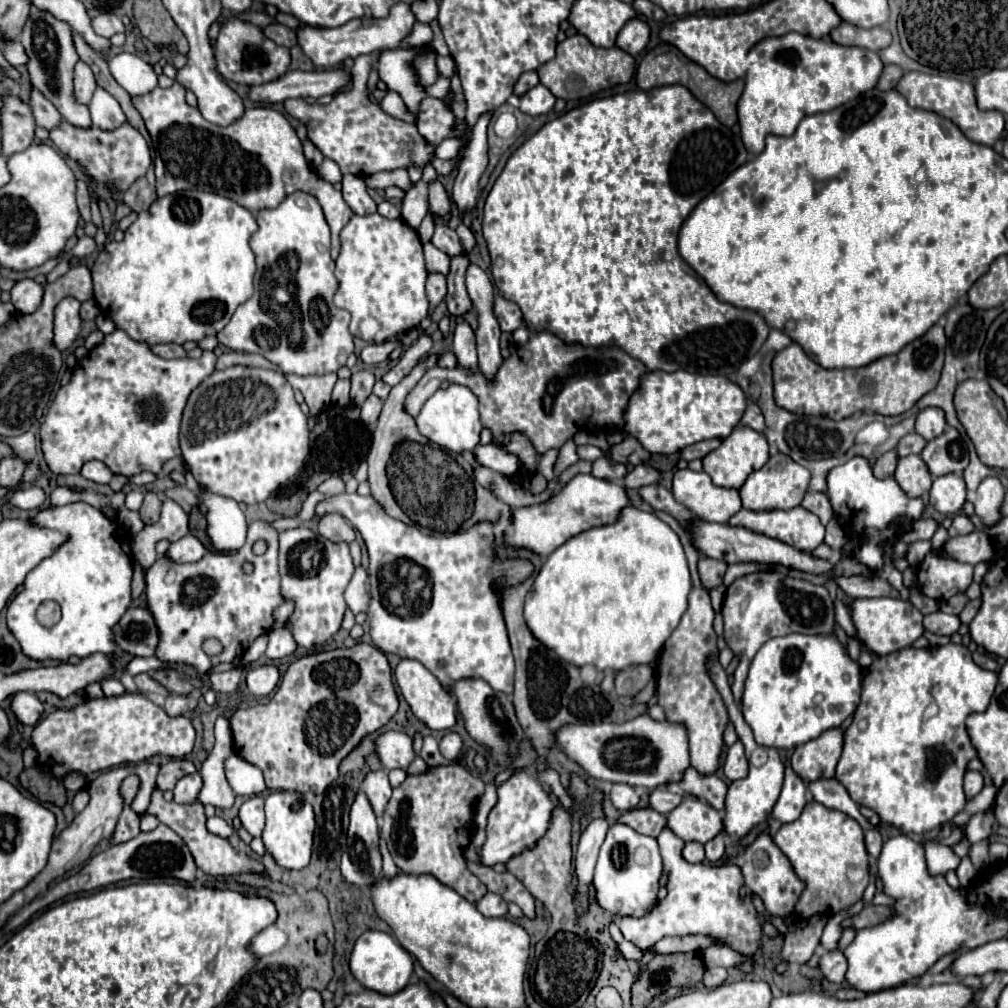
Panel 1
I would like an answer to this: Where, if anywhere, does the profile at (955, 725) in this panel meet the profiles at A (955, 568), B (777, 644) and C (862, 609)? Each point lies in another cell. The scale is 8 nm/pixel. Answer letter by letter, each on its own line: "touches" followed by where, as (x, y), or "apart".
A: apart
B: touches (860, 693)
C: touches (893, 651)

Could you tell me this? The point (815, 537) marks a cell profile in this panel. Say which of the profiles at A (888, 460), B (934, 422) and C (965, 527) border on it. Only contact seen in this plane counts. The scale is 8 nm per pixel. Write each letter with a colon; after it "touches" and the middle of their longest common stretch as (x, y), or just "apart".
A: apart
B: apart
C: apart

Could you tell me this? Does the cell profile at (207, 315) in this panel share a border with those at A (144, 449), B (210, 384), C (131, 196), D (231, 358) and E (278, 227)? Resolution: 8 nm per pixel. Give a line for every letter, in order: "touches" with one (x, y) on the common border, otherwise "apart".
A: touches (133, 338)
B: apart
C: touches (146, 209)
D: apart
E: touches (253, 276)

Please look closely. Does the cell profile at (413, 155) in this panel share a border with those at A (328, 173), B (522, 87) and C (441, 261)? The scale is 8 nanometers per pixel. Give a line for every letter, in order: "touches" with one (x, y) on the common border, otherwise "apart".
A: touches (335, 163)
B: apart
C: apart

